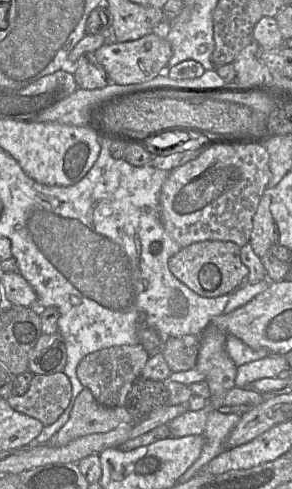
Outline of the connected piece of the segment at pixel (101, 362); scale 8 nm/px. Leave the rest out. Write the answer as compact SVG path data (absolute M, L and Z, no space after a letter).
M120 345L104 348L86 355L77 366L77 376L98 403L107 407L124 406L134 381L141 377L149 354L141 345Z

